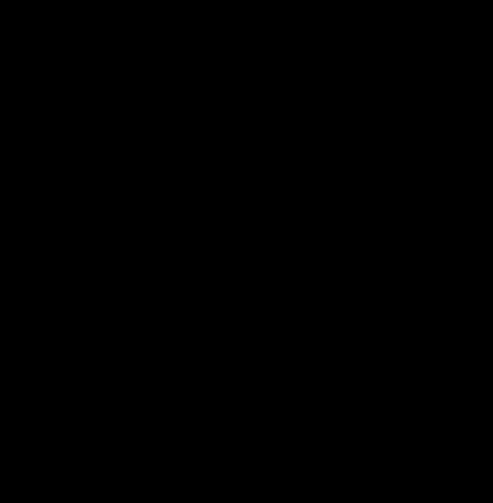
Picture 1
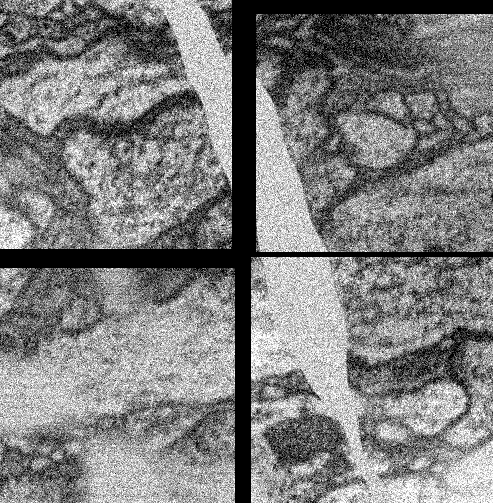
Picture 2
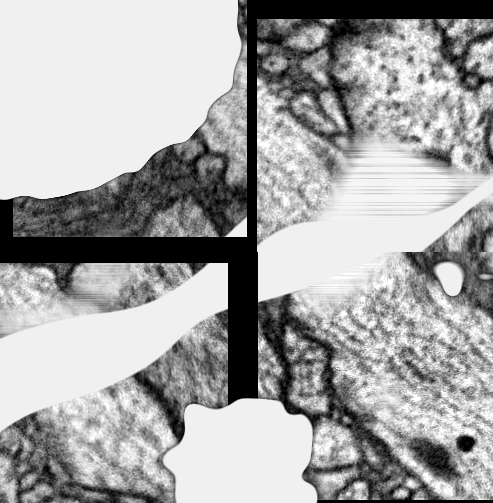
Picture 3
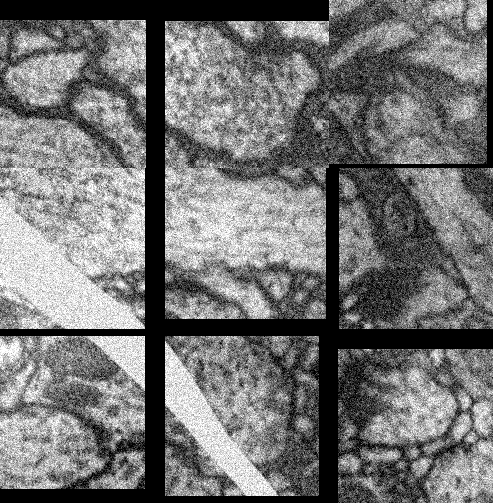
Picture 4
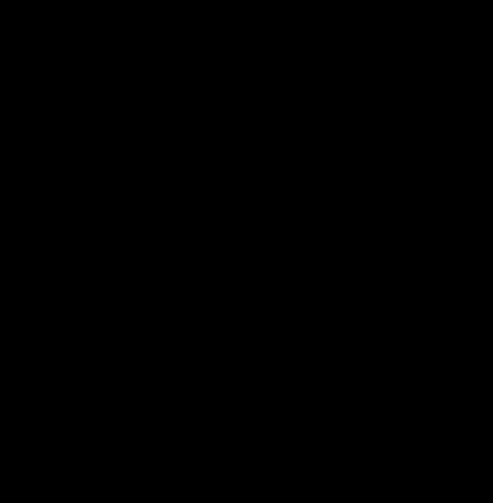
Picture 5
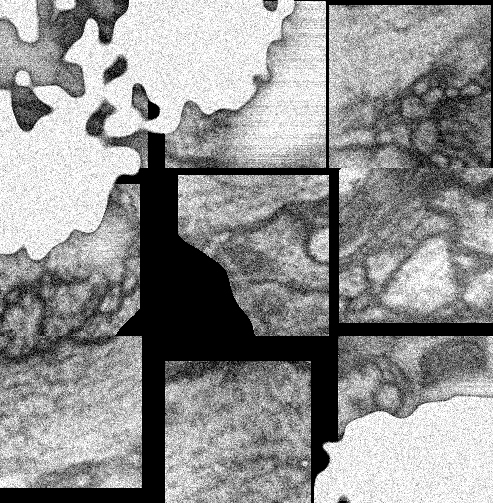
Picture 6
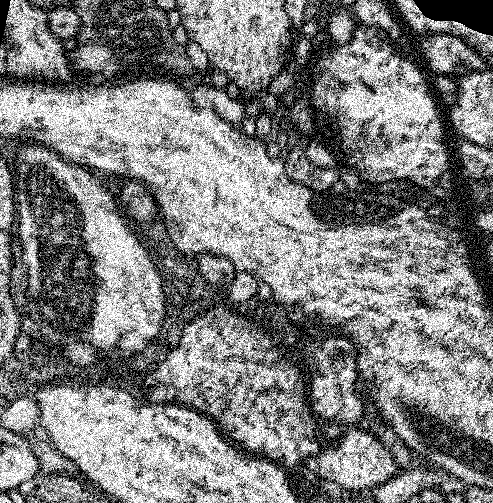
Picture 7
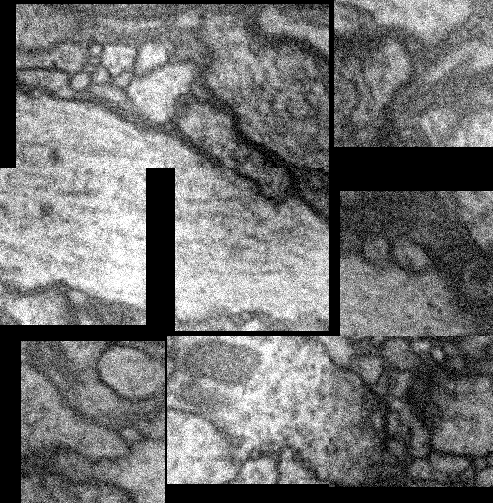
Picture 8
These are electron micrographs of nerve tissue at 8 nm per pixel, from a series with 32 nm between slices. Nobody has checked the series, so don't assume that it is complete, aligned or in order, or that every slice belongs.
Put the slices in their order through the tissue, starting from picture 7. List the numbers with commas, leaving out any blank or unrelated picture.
7, 3, 6, 2, 8, 4

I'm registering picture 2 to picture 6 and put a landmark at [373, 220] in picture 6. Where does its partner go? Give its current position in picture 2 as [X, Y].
[373, 60]

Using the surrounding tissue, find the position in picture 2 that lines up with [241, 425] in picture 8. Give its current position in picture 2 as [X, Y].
[287, 501]

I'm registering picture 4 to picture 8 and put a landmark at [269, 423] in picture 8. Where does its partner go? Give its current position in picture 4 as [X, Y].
[137, 415]

